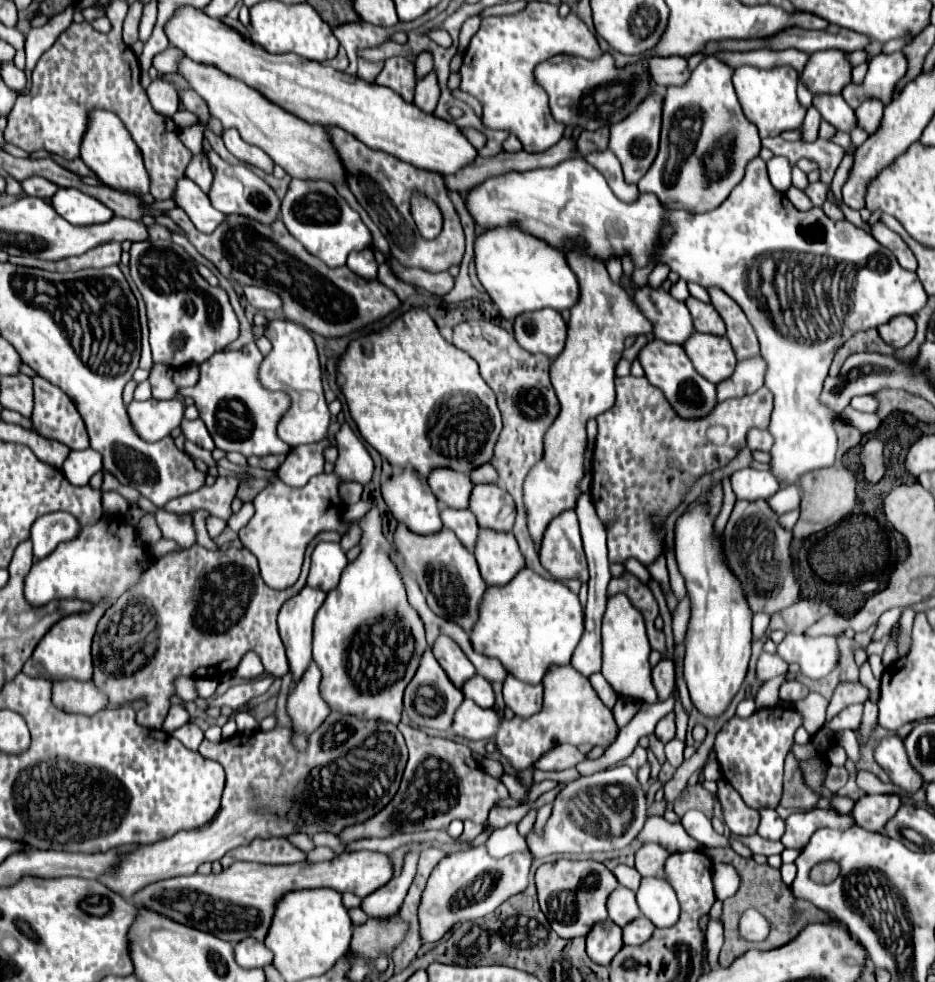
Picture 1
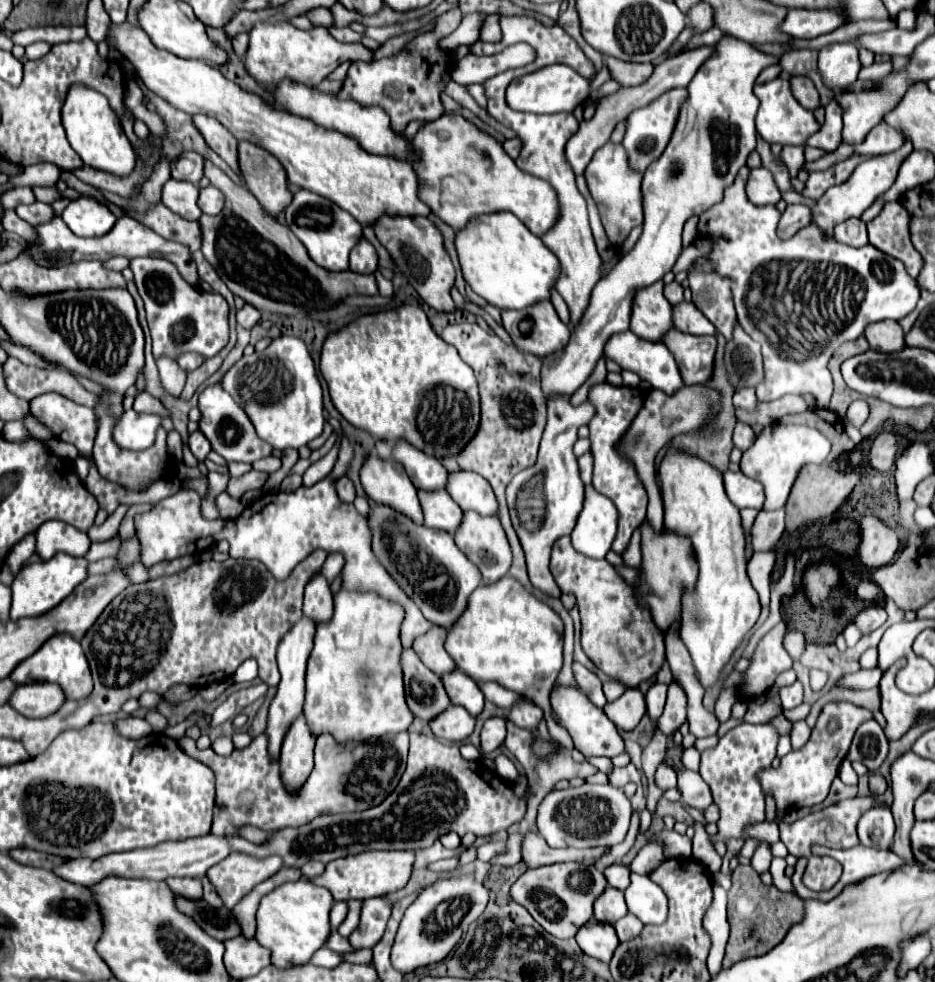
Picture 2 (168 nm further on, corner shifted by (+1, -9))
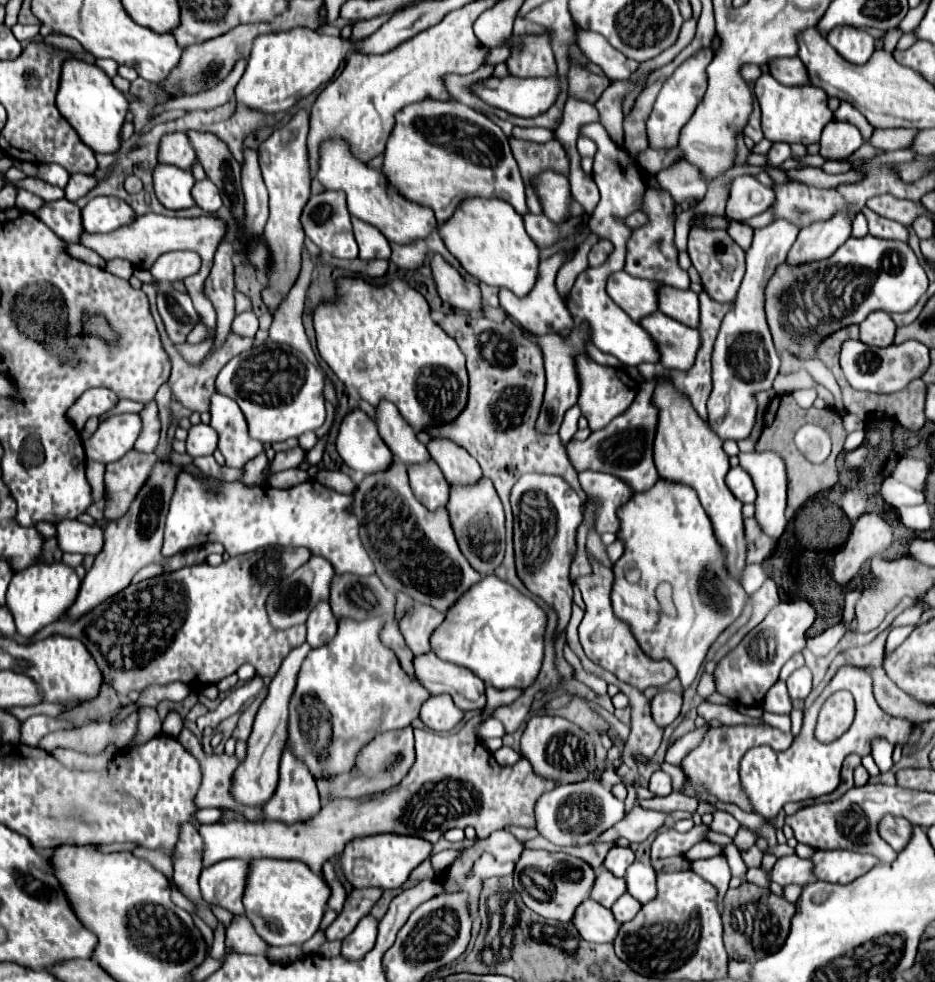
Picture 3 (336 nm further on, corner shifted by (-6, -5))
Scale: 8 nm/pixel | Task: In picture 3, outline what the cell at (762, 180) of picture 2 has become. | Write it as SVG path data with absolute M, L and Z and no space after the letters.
M743 175L735 179L731 185L731 197L727 201L725 215L737 221L749 219L753 215L767 211L773 205L773 201L773 191L767 185L761 185L751 175Z

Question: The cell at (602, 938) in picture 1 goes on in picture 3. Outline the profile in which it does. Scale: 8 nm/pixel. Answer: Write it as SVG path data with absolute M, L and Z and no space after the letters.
M593 899L583 901L573 915L573 925L585 941L591 943L613 943L619 923L609 909L603 909Z

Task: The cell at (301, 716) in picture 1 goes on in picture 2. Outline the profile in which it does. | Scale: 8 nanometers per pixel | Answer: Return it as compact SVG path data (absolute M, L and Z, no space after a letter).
M304 713L290 725L280 749L280 771L288 787L300 787L308 779L314 767L314 743L316 735L312 733Z

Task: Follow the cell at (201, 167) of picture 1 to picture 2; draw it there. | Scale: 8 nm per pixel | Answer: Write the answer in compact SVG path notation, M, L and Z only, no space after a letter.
M184 151L172 161L172 177L178 181L194 183L198 187L200 179L204 177L204 159L194 151Z

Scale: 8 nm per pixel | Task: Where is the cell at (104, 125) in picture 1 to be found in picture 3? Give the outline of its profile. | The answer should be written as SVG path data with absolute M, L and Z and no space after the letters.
M67 59L61 67L61 81L57 91L57 109L59 113L79 131L83 143L87 143L95 153L113 153L119 149L119 131L127 113L127 99L103 69L83 59Z

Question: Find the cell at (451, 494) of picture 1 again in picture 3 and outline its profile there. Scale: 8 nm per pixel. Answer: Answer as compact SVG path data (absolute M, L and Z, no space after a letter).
M381 401L375 407L375 425L381 439L391 449L391 453L403 463L413 465L413 463L423 463L431 459L425 445L417 441L413 427L399 415L393 403Z

